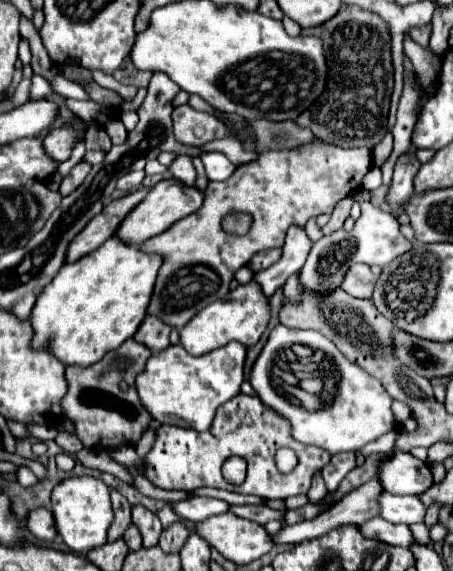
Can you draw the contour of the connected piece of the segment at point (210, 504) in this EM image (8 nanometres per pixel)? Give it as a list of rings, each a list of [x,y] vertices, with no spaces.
[[[191,497],[179,503],[173,503],[173,509],[179,513],[179,517],[191,519],[191,521],[205,521],[213,515],[221,515],[229,511],[229,503],[221,499],[211,499],[211,497]]]

